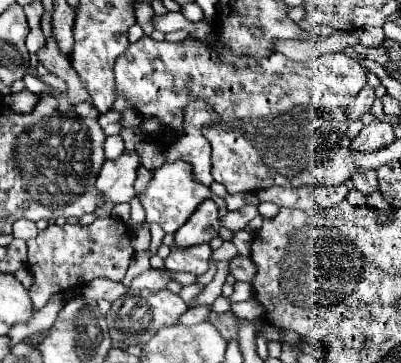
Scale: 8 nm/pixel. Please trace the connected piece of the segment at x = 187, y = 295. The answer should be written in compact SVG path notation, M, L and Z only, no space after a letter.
M198 284L183 286L179 295L187 305L193 305L195 297L203 291L203 287Z

